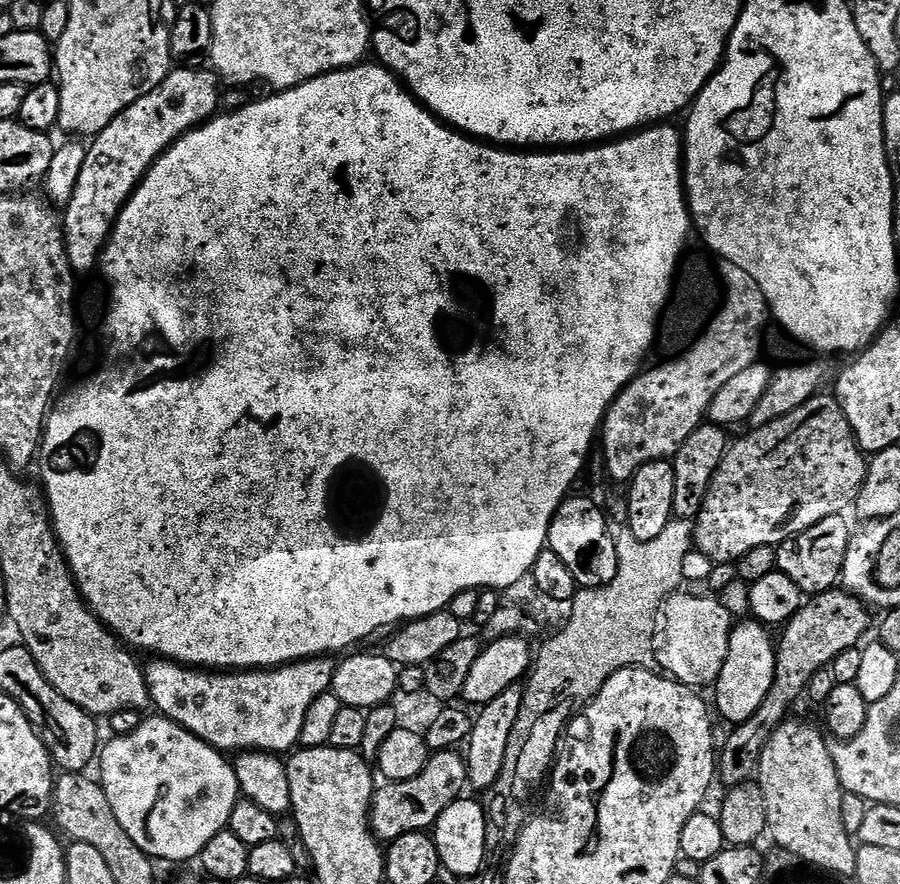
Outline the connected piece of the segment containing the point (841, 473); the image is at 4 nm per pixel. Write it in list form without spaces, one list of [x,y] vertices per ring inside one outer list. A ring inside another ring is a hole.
[[[821,394],[810,398],[810,402],[806,402],[802,406],[798,406],[798,410],[790,410],[790,414],[786,414],[782,418],[778,418],[774,422],[770,422],[766,426],[749,431],[749,436],[744,436],[740,441],[733,443],[728,451],[724,454],[724,460],[718,466],[718,470],[714,474],[712,484],[708,488],[706,498],[700,507],[700,513],[694,521],[694,544],[699,551],[704,552],[712,559],[713,565],[728,564],[737,562],[752,550],[759,547],[770,547],[777,544],[783,544],[784,541],[792,539],[794,536],[801,536],[810,526],[814,526],[818,522],[822,522],[822,518],[830,518],[831,516],[839,516],[847,513],[855,505],[858,494],[864,485],[864,479],[868,473],[868,460],[865,452],[858,446],[858,442],[854,438],[854,434],[850,430],[850,422],[846,422],[846,414],[842,414],[842,406],[836,401],[835,395]]]

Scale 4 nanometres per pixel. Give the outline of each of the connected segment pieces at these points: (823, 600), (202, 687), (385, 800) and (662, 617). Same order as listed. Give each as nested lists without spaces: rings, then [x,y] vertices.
[[[833,590],[805,599],[800,609],[783,625],[781,632],[784,633],[778,636],[776,644],[774,682],[765,701],[746,722],[730,730],[730,736],[725,742],[723,740],[719,749],[717,775],[725,787],[744,784],[755,775],[759,769],[761,750],[773,736],[774,730],[789,719],[788,711],[795,706],[796,699],[807,693],[810,678],[832,665],[842,650],[857,647],[865,639],[863,636],[868,632],[868,615],[868,605],[857,596],[847,590]]]
[[[316,656],[312,660],[298,660],[294,664],[281,664],[278,668],[261,668],[259,670],[201,670],[198,668],[190,668],[186,664],[176,664],[172,660],[165,660],[163,658],[152,658],[149,661],[149,664],[145,663],[143,665],[143,669],[146,686],[150,690],[152,708],[159,715],[167,716],[169,720],[178,722],[178,726],[182,726],[186,730],[193,732],[197,738],[206,741],[211,748],[216,748],[225,754],[239,754],[253,750],[257,752],[274,752],[277,754],[291,753],[300,743],[302,722],[306,722],[306,714],[309,712],[310,706],[314,706],[314,698],[326,694],[331,689],[337,665],[335,659],[322,656]]]
[[[456,750],[433,752],[418,778],[410,778],[406,782],[388,782],[383,786],[385,788],[377,787],[372,797],[370,823],[377,840],[391,842],[402,838],[402,834],[431,829],[442,810],[465,795],[464,788],[469,787],[468,761]]]
[[[673,593],[664,601],[656,616],[653,653],[656,665],[669,677],[689,688],[711,687],[719,678],[726,654],[729,653],[729,638],[734,627],[734,617],[722,606],[717,597]]]

